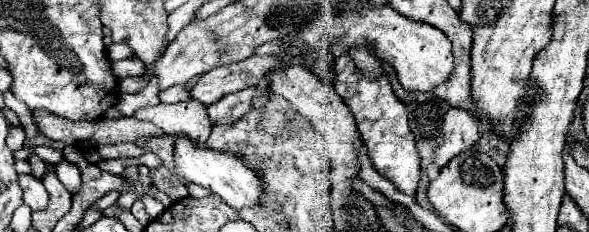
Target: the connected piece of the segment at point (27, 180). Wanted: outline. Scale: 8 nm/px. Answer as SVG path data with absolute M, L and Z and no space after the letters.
M20 175L18 183L24 191L24 203L32 207L32 211L42 211L48 207L50 195L40 179L32 179L32 175Z

